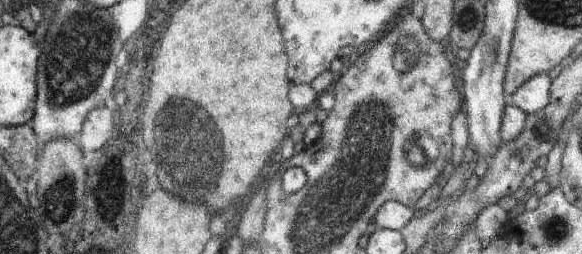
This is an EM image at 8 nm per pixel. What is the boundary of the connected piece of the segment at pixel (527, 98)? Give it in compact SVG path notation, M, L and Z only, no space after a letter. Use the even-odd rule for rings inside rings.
M535 74L535 77L528 79L513 95L507 97L507 103L517 106L526 114L536 114L549 103L551 82L548 74Z

